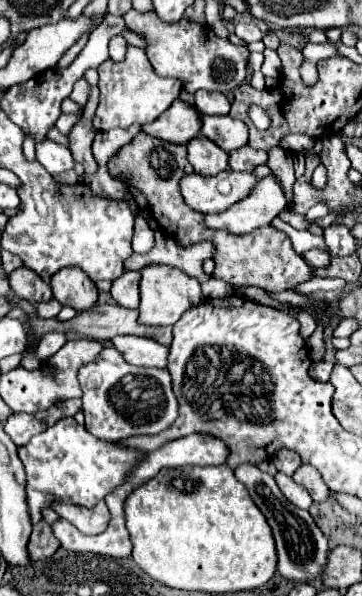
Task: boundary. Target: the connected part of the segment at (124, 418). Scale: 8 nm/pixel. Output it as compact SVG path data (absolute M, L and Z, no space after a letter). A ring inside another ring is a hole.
M106 346L102 356L94 364L82 366L78 370L78 380L82 384L82 402L84 402L84 416L86 416L86 430L102 440L124 440L138 434L158 434L174 424L178 418L178 400L172 392L172 380L168 370L158 368L134 368L128 364L122 354L114 346Z

